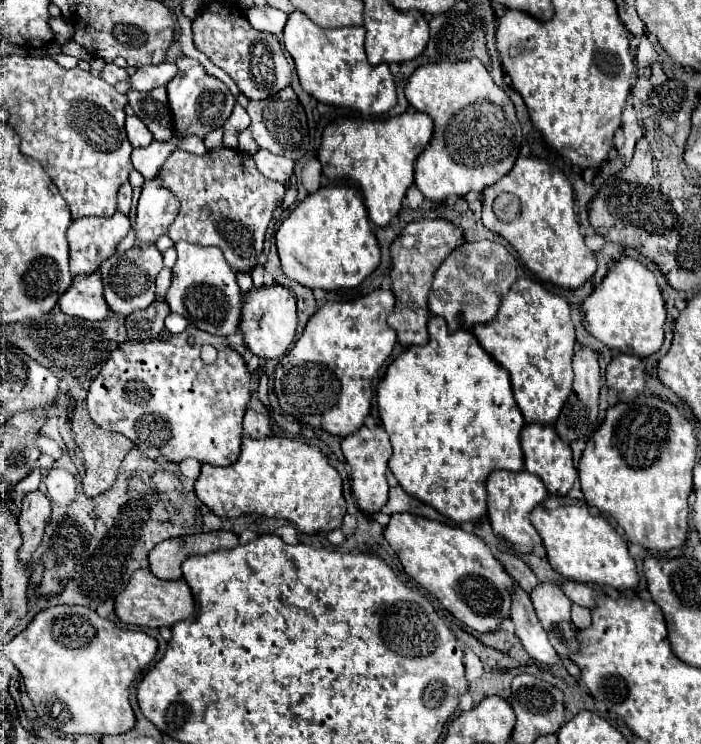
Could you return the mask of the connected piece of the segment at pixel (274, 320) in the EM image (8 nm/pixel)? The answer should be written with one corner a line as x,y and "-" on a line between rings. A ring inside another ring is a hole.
279,283
271,287
259,287
243,293
241,321
239,331
245,337
245,347
263,359
279,359
293,345
297,331
297,313
295,313
295,293
289,287

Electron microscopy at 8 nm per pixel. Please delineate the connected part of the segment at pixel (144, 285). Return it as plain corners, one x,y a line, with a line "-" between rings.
145,243
143,247
131,247
123,255
111,255
101,263
99,271
103,275
105,301
107,305
121,315
131,315
137,309
145,309
155,299
155,275
163,269
163,255
155,243

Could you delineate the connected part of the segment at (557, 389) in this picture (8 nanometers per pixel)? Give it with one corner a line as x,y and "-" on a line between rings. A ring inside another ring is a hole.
519,277
511,285
509,293
501,299
497,317
491,319
491,323
475,325
473,333
479,339
479,343
483,345
483,349
509,371
511,387
513,387
517,405
519,405
525,421
553,425
557,421
557,415
561,413
563,403
567,401
567,397
571,393
571,383
573,383
571,359
573,359
573,347
575,347
575,327
571,323
569,303
563,297
547,291
535,279

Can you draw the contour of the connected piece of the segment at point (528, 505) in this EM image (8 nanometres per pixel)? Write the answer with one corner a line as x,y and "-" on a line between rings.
505,469
493,471
491,477
487,477
487,515
489,515
489,521
491,521
495,535
509,541
517,553
533,551
533,547
541,543
541,537
535,531
535,527
531,525
529,513
545,497
547,497
547,489
537,475
531,475
525,469
519,473
511,473

